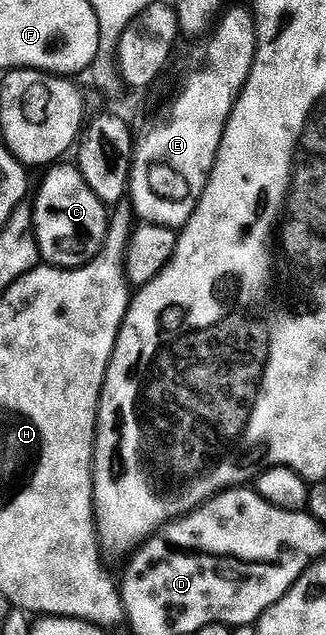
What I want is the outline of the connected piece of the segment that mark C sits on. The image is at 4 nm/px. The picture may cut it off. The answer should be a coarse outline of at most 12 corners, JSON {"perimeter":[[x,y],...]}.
{"perimeter":[[74,164],[33,197],[46,264],[79,269],[103,250],[109,209]]}

